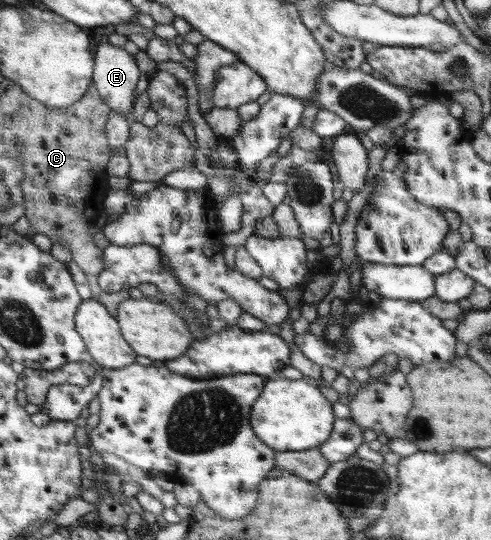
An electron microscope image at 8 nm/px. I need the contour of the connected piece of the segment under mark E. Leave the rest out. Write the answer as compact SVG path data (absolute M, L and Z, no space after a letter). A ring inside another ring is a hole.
M110 42L98 46L96 70L93 73L94 87L111 113L122 116L129 124L133 119L135 90L140 75L135 57L124 48Z

